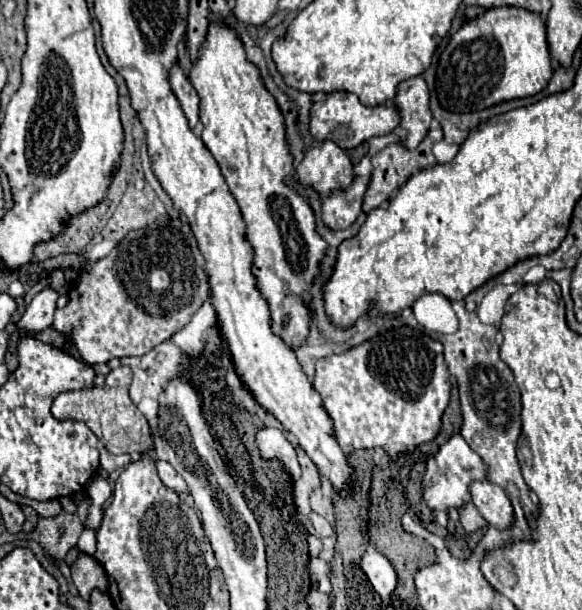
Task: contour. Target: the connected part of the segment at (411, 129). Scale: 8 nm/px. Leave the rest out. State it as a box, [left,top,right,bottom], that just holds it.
[394,76,432,150]

